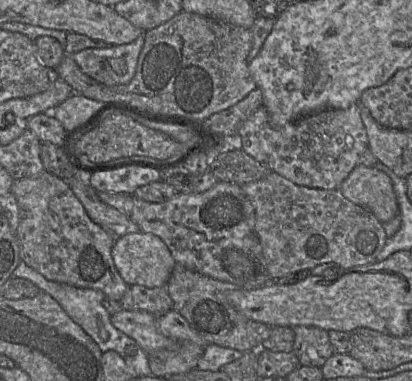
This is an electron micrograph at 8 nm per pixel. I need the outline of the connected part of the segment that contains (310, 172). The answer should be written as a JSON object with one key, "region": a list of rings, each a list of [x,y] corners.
{"region":[[[359,103],[345,109],[312,113],[281,128],[270,125],[268,112],[262,105],[242,124],[238,135],[242,150],[270,171],[297,185],[325,190],[339,189],[368,148],[368,136]]]}

